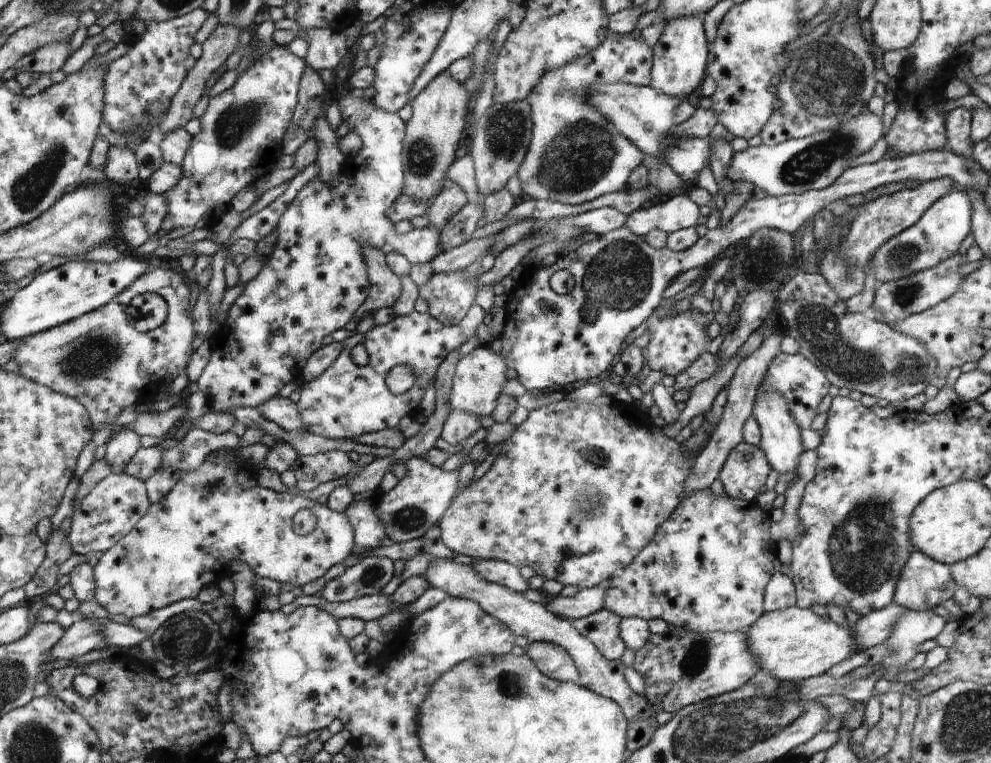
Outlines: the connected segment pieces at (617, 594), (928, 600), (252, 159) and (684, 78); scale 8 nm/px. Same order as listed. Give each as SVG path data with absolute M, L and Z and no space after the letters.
M710 488L694 492L692 496L684 498L684 506L680 506L680 510L676 510L676 514L672 514L672 518L667 518L664 526L660 526L660 534L656 534L656 542L652 542L652 546L648 546L648 550L644 550L644 554L640 554L640 558L636 558L636 562L632 561L630 565L621 572L617 572L610 579L610 586L606 590L606 600L604 600L604 609L614 612L623 618L638 617L644 620L662 619L668 624L678 627L680 630L692 631L700 634L711 633L712 631L720 632L742 632L744 629L750 628L763 616L766 608L763 606L766 597L766 588L771 580L774 571L774 558L777 557L776 542L770 538L770 511L762 510L758 506L756 499L753 501L745 501L742 499L732 498L726 493L722 496L716 496Z
M914 550L908 558L907 566L900 574L898 582L896 582L896 591L892 603L896 606L902 606L908 611L931 611L938 604L952 598L954 588L958 587L952 578L951 565L936 562L936 559L930 558L927 554Z
M276 45L276 48L262 54L258 60L249 65L239 76L234 89L211 98L209 107L201 118L204 130L195 136L194 144L184 160L184 176L176 188L164 192L164 196L168 198L168 216L158 234L161 239L166 240L170 232L178 228L214 229L222 222L224 214L234 208L236 196L260 178L260 158L264 158L264 166L272 166L278 160L272 156L284 155L284 134L287 134L292 124L292 113L298 102L300 80L306 66L305 59L294 56L287 46Z
M705 15L682 16L665 23L665 28L653 47L654 65L650 86L672 98L696 98L707 76L708 44L704 30Z

